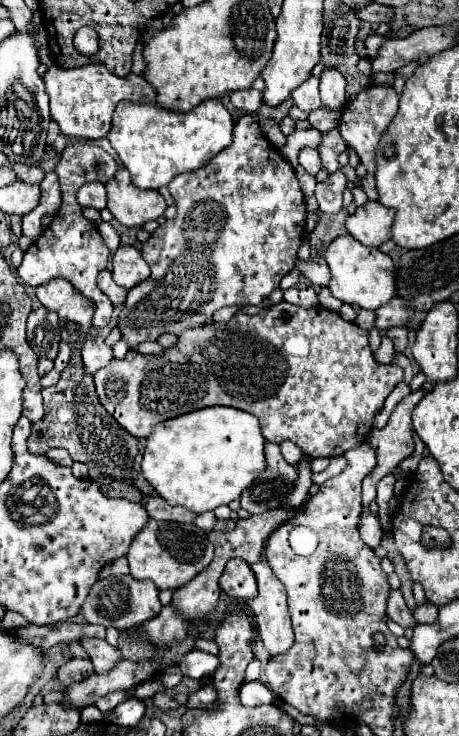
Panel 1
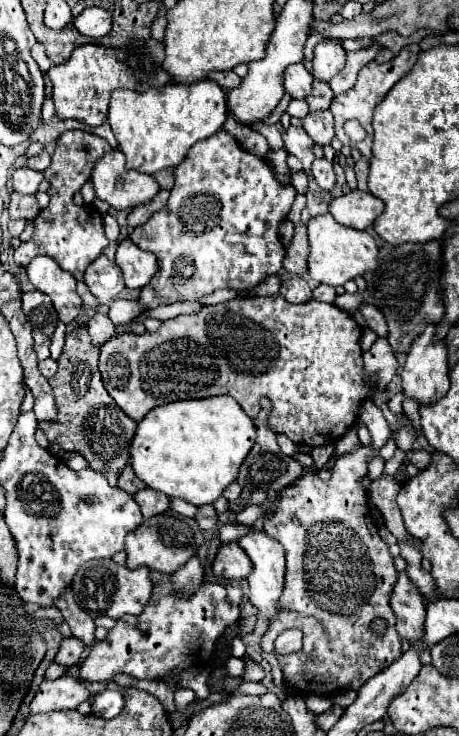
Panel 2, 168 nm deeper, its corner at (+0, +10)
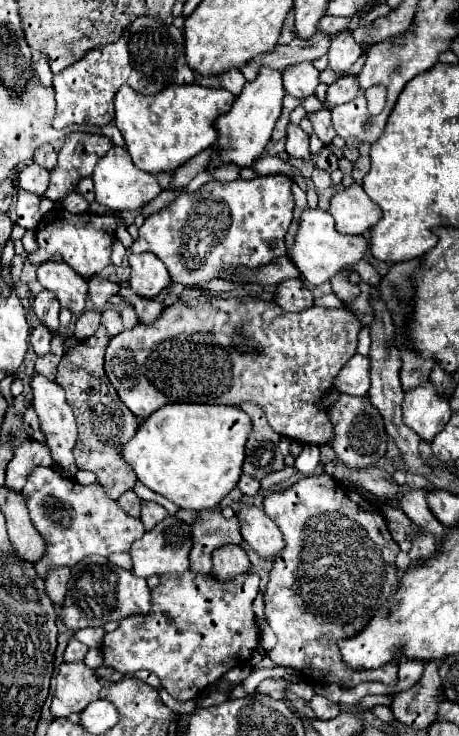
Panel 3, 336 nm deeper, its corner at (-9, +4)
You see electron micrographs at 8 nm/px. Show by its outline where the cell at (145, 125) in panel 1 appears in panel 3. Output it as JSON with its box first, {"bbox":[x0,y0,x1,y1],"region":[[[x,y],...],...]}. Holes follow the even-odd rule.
{"bbox":[115,84,235,174],"region":[[[125,84],[115,94],[115,124],[121,130],[125,144],[127,144],[127,150],[133,158],[133,164],[139,170],[145,170],[149,174],[173,172],[181,164],[185,164],[187,160],[191,160],[193,156],[197,156],[199,152],[203,152],[205,148],[209,148],[215,142],[217,130],[213,124],[221,114],[227,114],[231,110],[233,102],[235,102],[235,96],[231,92],[227,92],[225,88],[205,88],[199,84],[167,86],[163,92],[159,92],[155,96],[145,96],[145,94],[131,90]]]}

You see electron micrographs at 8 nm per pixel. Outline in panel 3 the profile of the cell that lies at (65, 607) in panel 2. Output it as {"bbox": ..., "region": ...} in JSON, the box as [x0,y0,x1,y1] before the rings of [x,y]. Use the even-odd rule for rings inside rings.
{"bbox":[45,568,71,606],"region":[[[51,568],[51,572],[47,572],[47,576],[45,576],[47,594],[53,600],[53,604],[57,604],[57,606],[63,606],[69,576],[71,576],[69,568]]]}

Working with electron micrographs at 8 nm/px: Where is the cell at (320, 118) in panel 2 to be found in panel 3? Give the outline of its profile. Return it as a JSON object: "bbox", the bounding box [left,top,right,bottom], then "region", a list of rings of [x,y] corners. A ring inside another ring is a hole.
{"bbox":[309,108,335,144],"region":[[[321,108],[317,112],[311,112],[309,120],[313,122],[313,128],[315,128],[315,134],[319,136],[319,140],[323,144],[331,144],[331,140],[335,138],[335,130],[331,124],[331,112],[327,108]]]}

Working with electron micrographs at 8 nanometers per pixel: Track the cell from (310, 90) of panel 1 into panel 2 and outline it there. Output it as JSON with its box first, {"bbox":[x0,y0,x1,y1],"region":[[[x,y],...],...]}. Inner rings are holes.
{"bbox":[284,64,314,98],"region":[[[290,64],[284,72],[284,88],[292,98],[306,98],[312,92],[314,76],[304,68],[304,64]]]}

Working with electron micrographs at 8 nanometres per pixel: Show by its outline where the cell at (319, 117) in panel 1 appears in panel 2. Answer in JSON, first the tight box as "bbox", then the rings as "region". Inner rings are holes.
{"bbox":[306,80,334,112],"region":[[[314,80],[312,94],[306,98],[306,102],[308,102],[310,110],[314,112],[314,110],[324,110],[324,108],[328,108],[330,102],[332,102],[332,98],[334,98],[334,94],[332,94],[330,86],[328,86],[328,84],[322,84],[322,82],[318,82],[318,80]]]}

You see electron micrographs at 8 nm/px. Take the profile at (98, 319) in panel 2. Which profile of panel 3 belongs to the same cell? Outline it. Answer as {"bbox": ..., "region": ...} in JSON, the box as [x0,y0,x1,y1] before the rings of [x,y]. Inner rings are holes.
{"bbox":[101,308,123,336],"region":[[[111,308],[111,310],[105,310],[105,312],[101,314],[101,322],[103,322],[103,326],[107,328],[109,336],[117,336],[119,332],[123,332],[121,314],[119,314],[115,308]]]}

